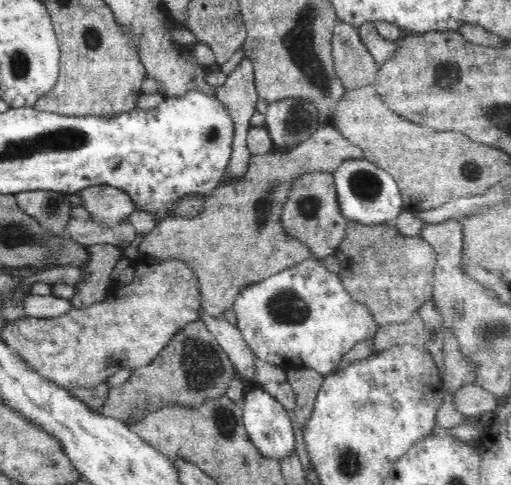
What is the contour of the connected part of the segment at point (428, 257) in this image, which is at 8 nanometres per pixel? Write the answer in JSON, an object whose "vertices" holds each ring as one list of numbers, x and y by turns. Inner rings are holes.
{"vertices":[[352,222,352,232,347,230,335,255,340,261,342,285,354,301,370,309,376,326,410,320,433,294,437,257,434,247,421,236,402,236,394,222,372,226]]}

